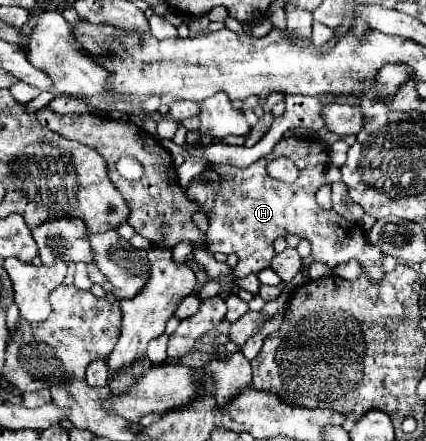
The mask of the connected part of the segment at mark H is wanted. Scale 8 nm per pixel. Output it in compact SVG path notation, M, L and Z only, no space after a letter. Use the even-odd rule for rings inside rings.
M283 138L273 148L271 156L257 160L245 170L235 170L231 166L221 164L209 166L187 188L189 198L195 198L199 204L213 210L207 230L207 250L213 254L237 254L239 264L233 268L233 276L243 278L247 274L257 274L259 270L271 264L271 258L275 254L275 238L297 234L309 240L315 262L321 262L329 268L337 268L341 264L347 264L349 260L357 260L371 282L383 280L383 254L381 250L377 250L377 246L365 242L365 232L361 230L361 226L357 226L357 232L347 230L345 226L341 226L341 216L337 212L327 212L315 202L315 192L325 184L327 166L327 146L317 142L315 138ZM283 154L287 154L287 158L291 158L301 172L301 178L297 178L293 184L283 184L267 176L265 160L273 160ZM211 172L217 174L217 188L211 188Z

